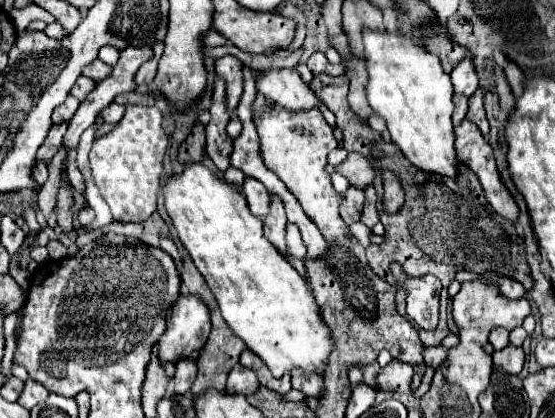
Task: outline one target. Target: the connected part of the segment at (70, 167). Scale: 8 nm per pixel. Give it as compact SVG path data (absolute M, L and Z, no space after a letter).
M72 149L69 151L66 159L67 166L67 176L71 182L71 184L83 194L85 194L85 184L83 181L82 174L78 170L77 167L77 149Z

